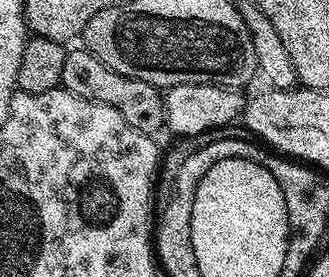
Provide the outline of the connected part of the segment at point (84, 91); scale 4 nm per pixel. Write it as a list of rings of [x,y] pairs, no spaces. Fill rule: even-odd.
[[[86,49],[68,50],[65,66],[61,69],[62,90],[73,93],[82,99],[92,99],[98,103],[109,105],[133,125],[143,135],[154,136],[155,131],[163,131],[165,109],[163,108],[164,92],[160,88],[149,85],[149,81],[141,81],[137,77],[125,77],[109,65],[105,65],[93,52]]]

